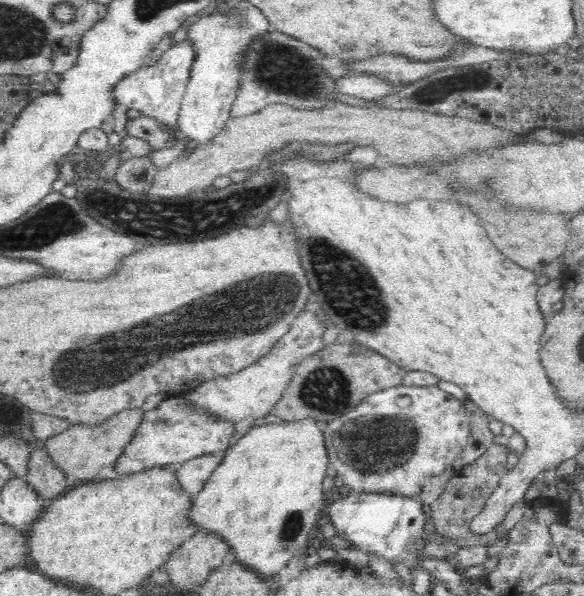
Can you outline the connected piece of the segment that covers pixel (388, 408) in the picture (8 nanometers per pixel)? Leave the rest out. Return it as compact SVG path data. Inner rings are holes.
M397 384L365 396L353 411L326 422L323 431L330 464L337 470L342 484L357 494L389 494L418 497L433 477L451 469L466 448L472 432L464 403L439 389L437 384L417 387Z

